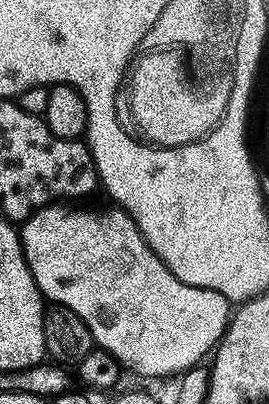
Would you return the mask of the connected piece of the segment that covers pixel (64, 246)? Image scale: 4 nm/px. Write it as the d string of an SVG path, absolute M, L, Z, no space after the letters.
M52 202L47 208L41 208L39 212L32 213L21 225L22 253L30 267L32 278L42 292L43 297L50 304L59 304L68 310L72 310L72 314L76 314L82 319L84 326L88 326L95 345L110 354L119 367L127 373L130 371L135 372L138 376L171 376L171 378L174 378L188 371L189 368L201 365L205 361L202 359L205 356L207 359L217 348L218 341L221 340L226 328L230 325L232 301L216 290L197 288L191 284L186 284L176 274L172 274L172 270L168 265L150 248L150 244L142 236L141 230L134 225L134 219L128 213L123 212L121 208L109 206L110 208L104 209L103 212L89 212L86 208L78 207L82 206L67 206L62 202Z

